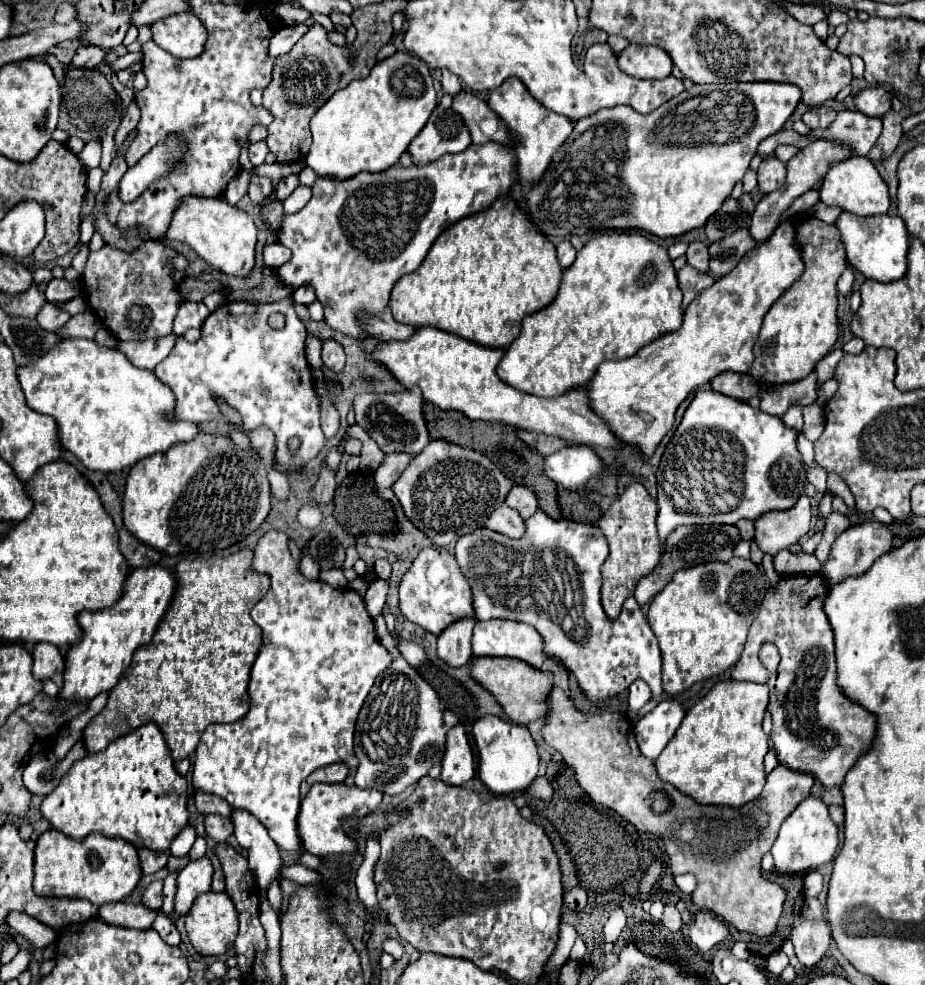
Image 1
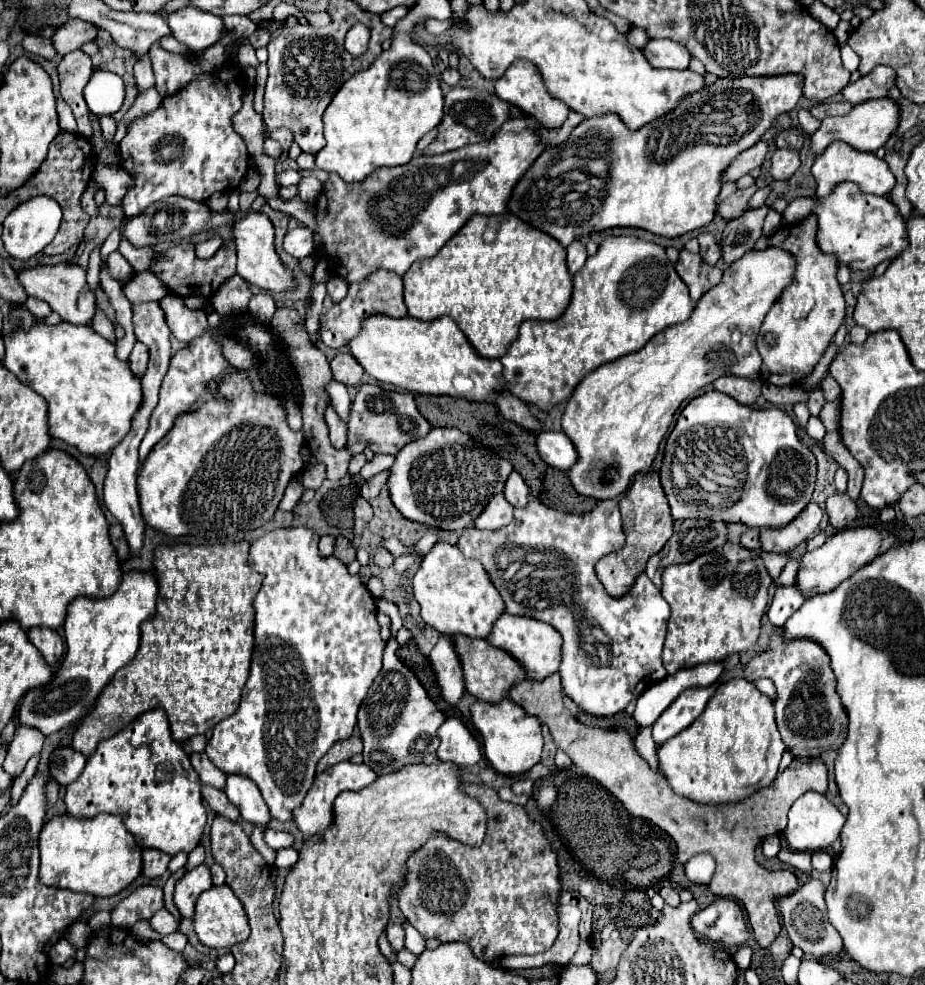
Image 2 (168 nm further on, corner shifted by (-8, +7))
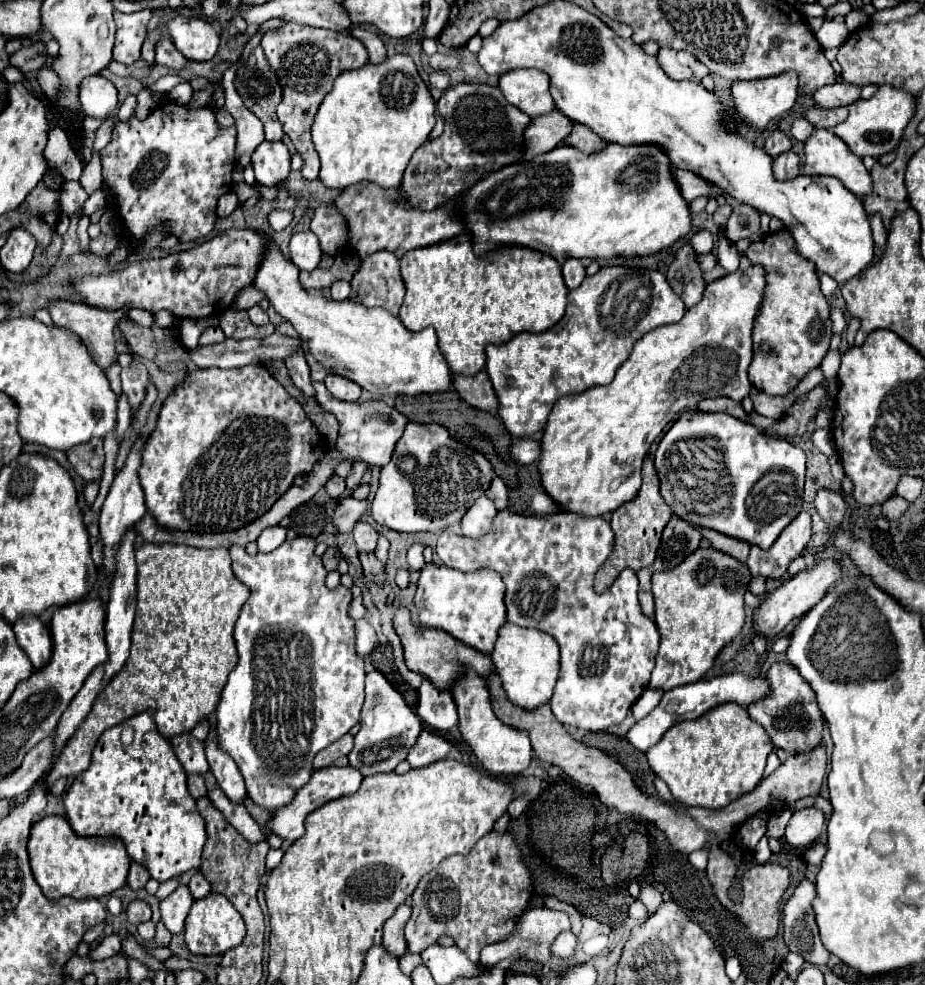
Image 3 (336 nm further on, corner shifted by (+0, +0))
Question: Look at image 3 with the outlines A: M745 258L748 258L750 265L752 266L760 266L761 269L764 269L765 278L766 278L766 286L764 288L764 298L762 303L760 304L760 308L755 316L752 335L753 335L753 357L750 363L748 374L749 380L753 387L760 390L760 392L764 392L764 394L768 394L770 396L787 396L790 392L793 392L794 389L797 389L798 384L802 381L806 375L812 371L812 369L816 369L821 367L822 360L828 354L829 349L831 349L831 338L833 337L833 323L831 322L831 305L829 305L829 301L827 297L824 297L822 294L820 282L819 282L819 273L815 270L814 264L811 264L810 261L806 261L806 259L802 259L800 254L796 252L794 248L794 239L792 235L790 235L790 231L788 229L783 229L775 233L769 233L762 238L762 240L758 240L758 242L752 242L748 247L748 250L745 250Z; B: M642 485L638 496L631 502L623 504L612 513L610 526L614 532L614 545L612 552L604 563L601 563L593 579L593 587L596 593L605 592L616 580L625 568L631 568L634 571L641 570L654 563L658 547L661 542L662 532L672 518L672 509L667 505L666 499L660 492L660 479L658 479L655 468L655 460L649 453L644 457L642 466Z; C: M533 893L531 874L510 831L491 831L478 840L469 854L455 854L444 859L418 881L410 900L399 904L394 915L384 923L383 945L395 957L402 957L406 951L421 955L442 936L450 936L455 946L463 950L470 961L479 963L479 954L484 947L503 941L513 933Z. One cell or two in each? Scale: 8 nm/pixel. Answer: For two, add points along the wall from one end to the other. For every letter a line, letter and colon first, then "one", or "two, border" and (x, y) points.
A: one
B: one
C: two, border (409, 900), (412, 911), (404, 927), (407, 950)

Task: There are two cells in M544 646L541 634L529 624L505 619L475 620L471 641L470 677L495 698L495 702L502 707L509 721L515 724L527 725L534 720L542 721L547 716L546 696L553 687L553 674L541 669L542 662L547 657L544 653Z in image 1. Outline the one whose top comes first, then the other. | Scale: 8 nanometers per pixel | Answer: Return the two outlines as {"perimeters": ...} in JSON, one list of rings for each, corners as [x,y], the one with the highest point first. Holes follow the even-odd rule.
{"perimeters":[[[[505,619],[487,621],[475,620],[471,641],[472,657],[507,657],[529,664],[532,668],[541,669],[547,654],[544,653],[544,639],[533,626]]],[[[472,657],[470,677],[487,690],[502,711],[515,724],[529,724],[547,716],[546,696],[553,687],[553,674],[532,668],[529,664],[507,657]]]]}

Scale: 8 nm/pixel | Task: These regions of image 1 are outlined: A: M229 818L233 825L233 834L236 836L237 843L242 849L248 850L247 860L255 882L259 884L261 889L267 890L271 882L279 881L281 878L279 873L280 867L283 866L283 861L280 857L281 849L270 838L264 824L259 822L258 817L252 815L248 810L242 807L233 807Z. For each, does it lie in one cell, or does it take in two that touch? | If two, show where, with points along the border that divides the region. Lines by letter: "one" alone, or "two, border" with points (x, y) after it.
A: one

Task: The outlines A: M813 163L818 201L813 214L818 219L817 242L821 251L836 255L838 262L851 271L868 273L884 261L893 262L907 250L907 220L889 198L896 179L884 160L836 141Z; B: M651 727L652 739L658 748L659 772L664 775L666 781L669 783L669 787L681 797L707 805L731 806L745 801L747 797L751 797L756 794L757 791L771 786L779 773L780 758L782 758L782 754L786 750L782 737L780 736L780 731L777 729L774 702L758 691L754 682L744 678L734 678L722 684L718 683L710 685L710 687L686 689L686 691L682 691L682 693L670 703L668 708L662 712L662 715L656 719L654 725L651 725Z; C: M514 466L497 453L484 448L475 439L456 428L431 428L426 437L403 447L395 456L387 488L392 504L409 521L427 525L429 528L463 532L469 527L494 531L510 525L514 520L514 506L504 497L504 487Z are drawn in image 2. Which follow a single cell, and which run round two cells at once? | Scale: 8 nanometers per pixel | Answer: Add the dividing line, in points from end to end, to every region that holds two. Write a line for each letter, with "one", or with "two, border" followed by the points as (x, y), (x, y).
A: two, border (888, 197), (865, 193), (853, 182), (845, 181), (840, 182), (823, 198), (817, 198)
B: two, border (718, 684), (706, 701), (705, 707), (696, 718), (671, 736), (659, 748)
C: two, border (502, 493), (494, 494), (489, 499), (484, 509), (474, 520), (475, 525)

